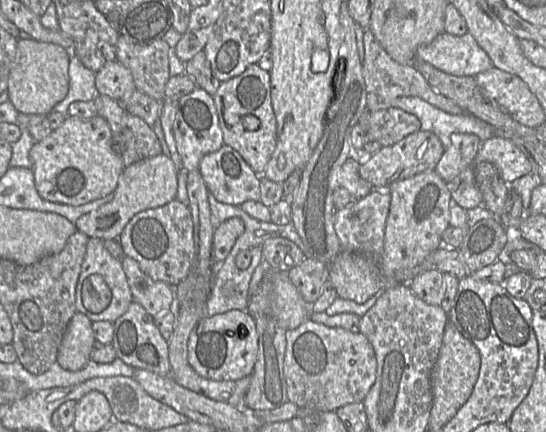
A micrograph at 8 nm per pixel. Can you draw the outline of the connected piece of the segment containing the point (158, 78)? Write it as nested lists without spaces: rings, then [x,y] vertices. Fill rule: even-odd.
[[[119,35],[116,60],[130,70],[136,90],[163,101],[165,87],[170,78],[169,50],[170,46],[163,39],[139,45]]]

